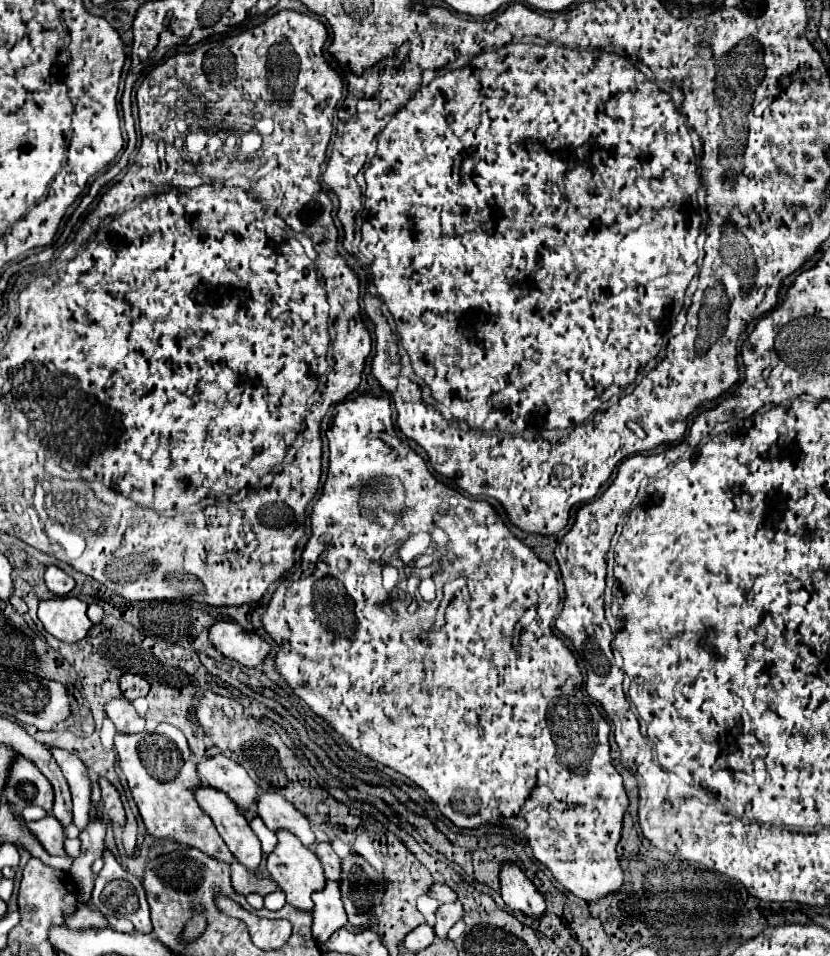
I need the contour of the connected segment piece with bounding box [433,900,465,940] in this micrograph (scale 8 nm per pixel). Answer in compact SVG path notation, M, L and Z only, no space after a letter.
M455 900L455 902L451 902L451 904L441 904L439 906L439 910L437 910L437 922L435 922L435 934L437 934L437 938L441 940L441 938L447 938L447 932L449 932L449 928L457 922L457 920L461 920L465 916L465 910L463 910L463 904L459 902L459 900Z

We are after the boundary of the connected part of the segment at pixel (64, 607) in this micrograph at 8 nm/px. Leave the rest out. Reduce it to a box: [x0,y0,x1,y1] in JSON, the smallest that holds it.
[37,598,93,644]

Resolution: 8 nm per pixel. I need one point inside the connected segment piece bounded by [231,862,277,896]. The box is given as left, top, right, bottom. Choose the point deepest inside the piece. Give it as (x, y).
(245, 882)

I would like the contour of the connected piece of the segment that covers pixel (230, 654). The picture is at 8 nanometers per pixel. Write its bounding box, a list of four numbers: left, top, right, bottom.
[209,622,271,668]

